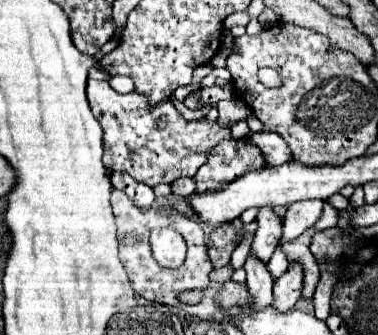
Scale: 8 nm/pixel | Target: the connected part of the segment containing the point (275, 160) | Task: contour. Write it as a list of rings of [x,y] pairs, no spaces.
[[[255,132],[255,134],[249,134],[249,140],[263,150],[263,156],[269,166],[281,166],[293,158],[291,148],[279,134]]]

